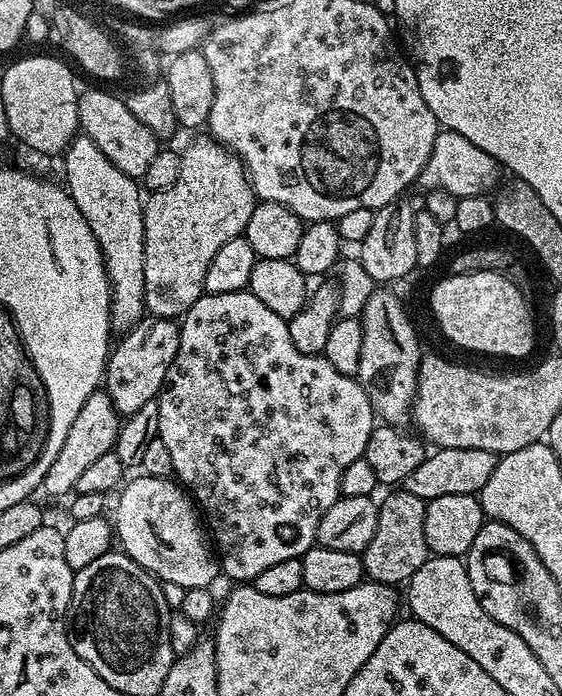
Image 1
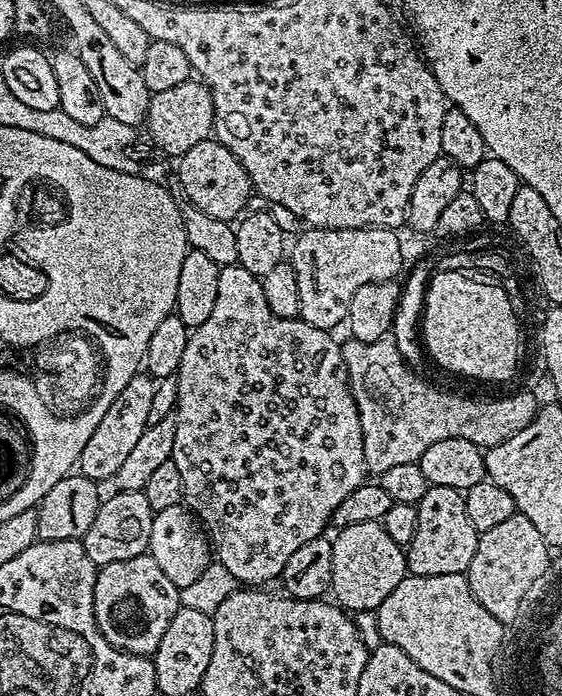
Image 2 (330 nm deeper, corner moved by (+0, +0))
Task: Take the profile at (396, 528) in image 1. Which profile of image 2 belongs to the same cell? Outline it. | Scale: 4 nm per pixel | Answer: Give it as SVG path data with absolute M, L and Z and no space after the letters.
M430 486L415 506L418 526L414 530L414 538L406 546L409 573L413 576L467 573L478 550L480 533L466 514L464 492L450 486Z

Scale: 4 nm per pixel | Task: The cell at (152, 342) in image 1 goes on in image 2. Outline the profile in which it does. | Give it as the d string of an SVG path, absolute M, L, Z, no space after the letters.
M137 374L126 382L122 394L110 402L110 410L102 414L102 422L94 426L94 434L90 434L86 446L82 446L82 454L78 461L79 475L97 482L111 481L116 471L122 466L124 459L131 453L137 444L138 438L148 429L146 417L149 415L149 407L154 402L154 390L156 380L147 374Z

